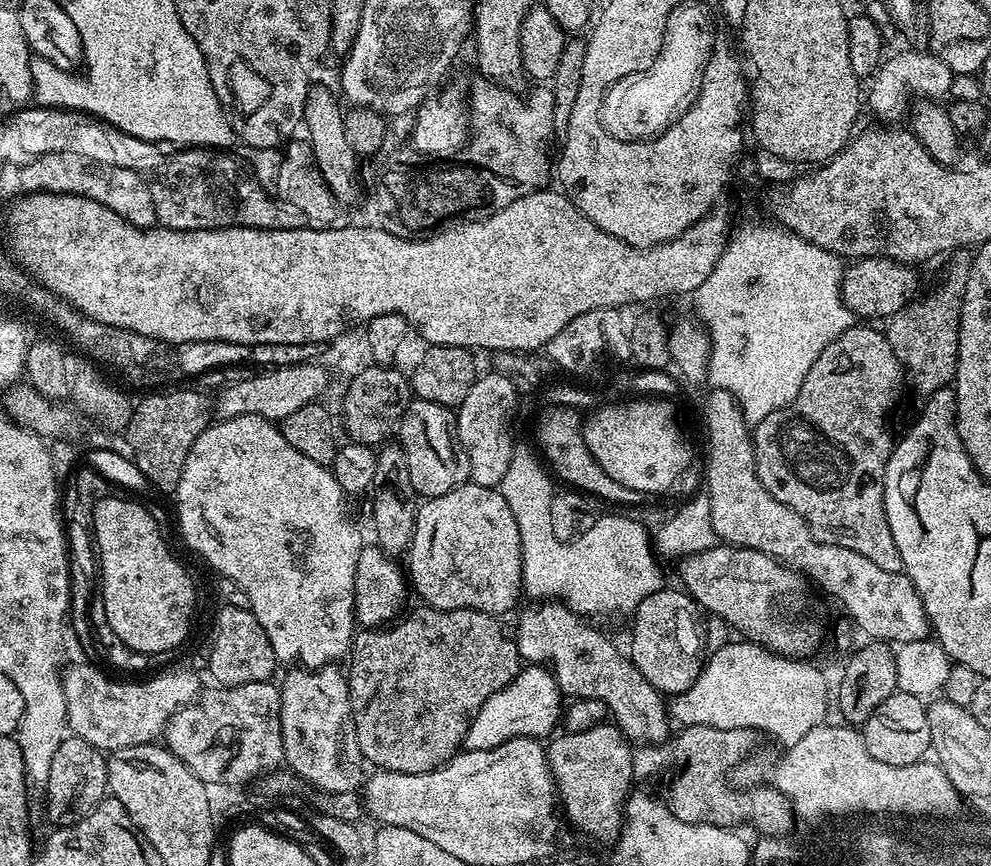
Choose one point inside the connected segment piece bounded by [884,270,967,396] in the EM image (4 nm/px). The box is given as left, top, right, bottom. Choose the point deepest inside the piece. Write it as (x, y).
(924, 335)

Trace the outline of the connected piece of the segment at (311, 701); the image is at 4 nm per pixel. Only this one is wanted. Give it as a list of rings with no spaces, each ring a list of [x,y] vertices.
[[[329,666],[326,668],[317,668],[315,670],[292,670],[285,678],[284,684],[279,685],[280,689],[280,737],[284,743],[284,764],[297,776],[304,779],[305,785],[322,792],[355,792],[365,783],[366,780],[366,761],[362,750],[358,746],[358,738],[354,730],[354,714],[352,713],[352,693],[348,690],[348,677],[343,671],[339,672],[339,667]]]

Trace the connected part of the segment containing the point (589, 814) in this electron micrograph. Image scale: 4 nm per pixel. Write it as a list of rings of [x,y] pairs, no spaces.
[[[605,722],[590,730],[564,732],[552,742],[546,748],[548,765],[556,783],[558,804],[567,823],[569,820],[578,831],[596,840],[612,840],[619,832],[621,835],[624,805],[634,788],[633,745],[624,731],[615,723]]]

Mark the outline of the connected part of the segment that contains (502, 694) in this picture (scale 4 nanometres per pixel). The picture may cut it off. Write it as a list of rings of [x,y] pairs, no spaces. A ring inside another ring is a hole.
[[[521,667],[519,674],[506,687],[498,690],[498,694],[490,694],[490,698],[482,702],[482,710],[478,710],[478,714],[470,724],[463,747],[473,752],[490,750],[494,746],[502,746],[502,742],[523,736],[551,737],[562,720],[560,700],[562,701],[560,687],[547,667]]]

